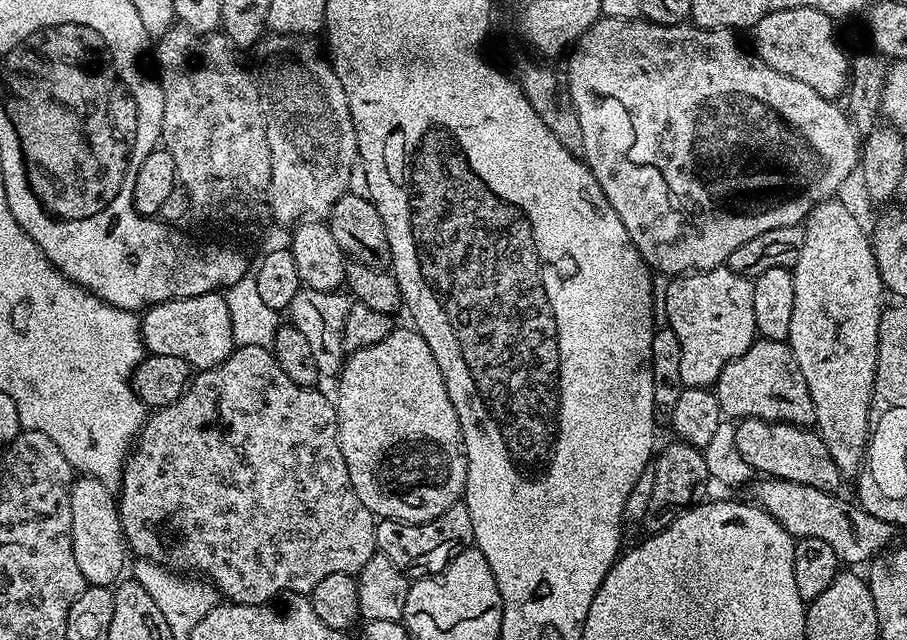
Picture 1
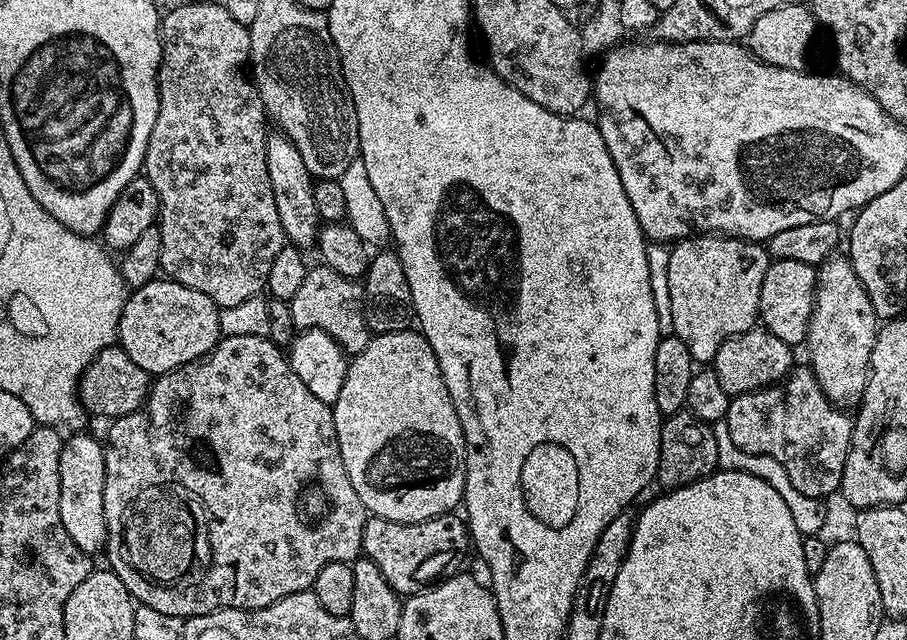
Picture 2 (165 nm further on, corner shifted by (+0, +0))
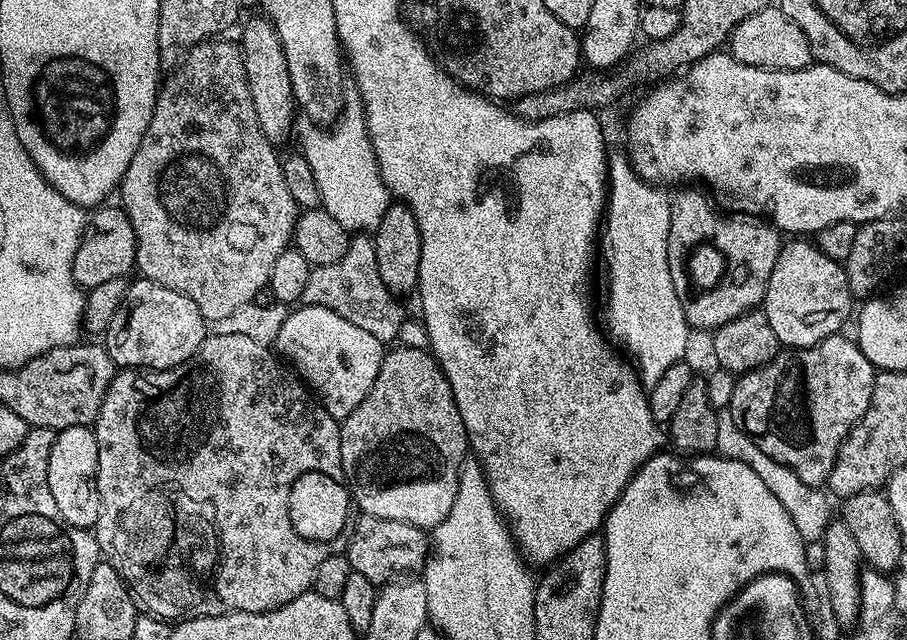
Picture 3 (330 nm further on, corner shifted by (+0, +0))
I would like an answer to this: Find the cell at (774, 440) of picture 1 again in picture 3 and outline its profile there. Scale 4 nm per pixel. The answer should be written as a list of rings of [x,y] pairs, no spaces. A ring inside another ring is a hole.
[[[844,334],[828,336],[822,342],[809,348],[784,348],[777,352],[770,363],[763,364],[760,368],[754,369],[753,372],[743,373],[737,379],[734,386],[734,398],[730,398],[730,406],[726,411],[734,418],[738,430],[742,430],[746,434],[746,438],[750,438],[750,442],[754,442],[754,446],[758,446],[758,450],[762,450],[762,454],[770,454],[770,458],[774,458],[774,462],[794,470],[794,474],[798,474],[798,478],[802,478],[802,482],[824,486],[828,480],[828,475],[835,470],[836,464],[838,468],[838,461],[841,459],[842,449],[846,441],[851,437],[857,425],[863,421],[866,410],[870,406],[876,374],[877,369],[873,368],[871,362],[866,358],[866,354],[862,354],[862,350],[857,346],[855,339],[848,337],[847,340]]]

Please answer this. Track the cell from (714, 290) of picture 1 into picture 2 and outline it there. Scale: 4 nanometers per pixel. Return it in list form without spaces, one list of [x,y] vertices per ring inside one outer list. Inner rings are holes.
[[[697,234],[671,245],[670,270],[666,274],[666,282],[670,286],[672,332],[682,342],[686,342],[686,350],[690,350],[693,361],[715,361],[722,342],[750,330],[757,323],[762,278],[766,278],[769,263],[768,249],[763,243],[729,238],[723,234]]]

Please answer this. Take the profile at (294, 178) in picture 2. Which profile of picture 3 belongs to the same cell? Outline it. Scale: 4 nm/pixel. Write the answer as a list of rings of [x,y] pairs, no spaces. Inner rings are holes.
[[[259,14],[260,16],[252,16],[248,21],[245,19],[243,21],[244,29],[240,32],[240,37],[238,37],[238,43],[240,45],[240,53],[244,59],[244,65],[246,66],[246,82],[250,86],[250,98],[254,102],[254,114],[258,114],[258,126],[262,126],[262,134],[266,134],[266,138],[269,140],[273,146],[280,146],[280,143],[287,138],[288,135],[293,135],[294,132],[294,120],[292,124],[292,115],[297,115],[298,105],[296,99],[294,98],[294,90],[292,89],[292,83],[290,82],[290,70],[286,66],[286,54],[282,50],[282,42],[278,38],[278,30],[272,25],[271,20],[268,19],[267,15]]]

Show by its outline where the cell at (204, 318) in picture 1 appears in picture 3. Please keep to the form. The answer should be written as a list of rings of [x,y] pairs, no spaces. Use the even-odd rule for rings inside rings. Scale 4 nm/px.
[[[143,278],[133,279],[128,285],[128,292],[114,314],[102,343],[108,349],[110,358],[121,369],[138,368],[155,370],[173,368],[186,358],[190,358],[203,342],[206,335],[206,321],[186,294],[158,286],[158,282]]]

